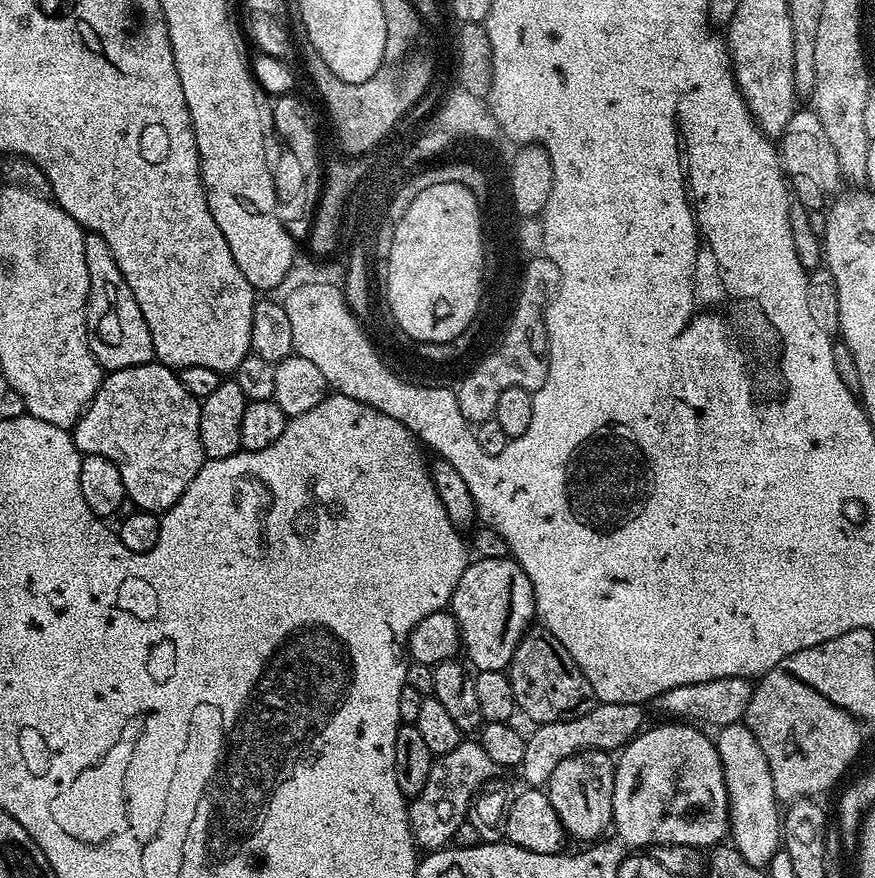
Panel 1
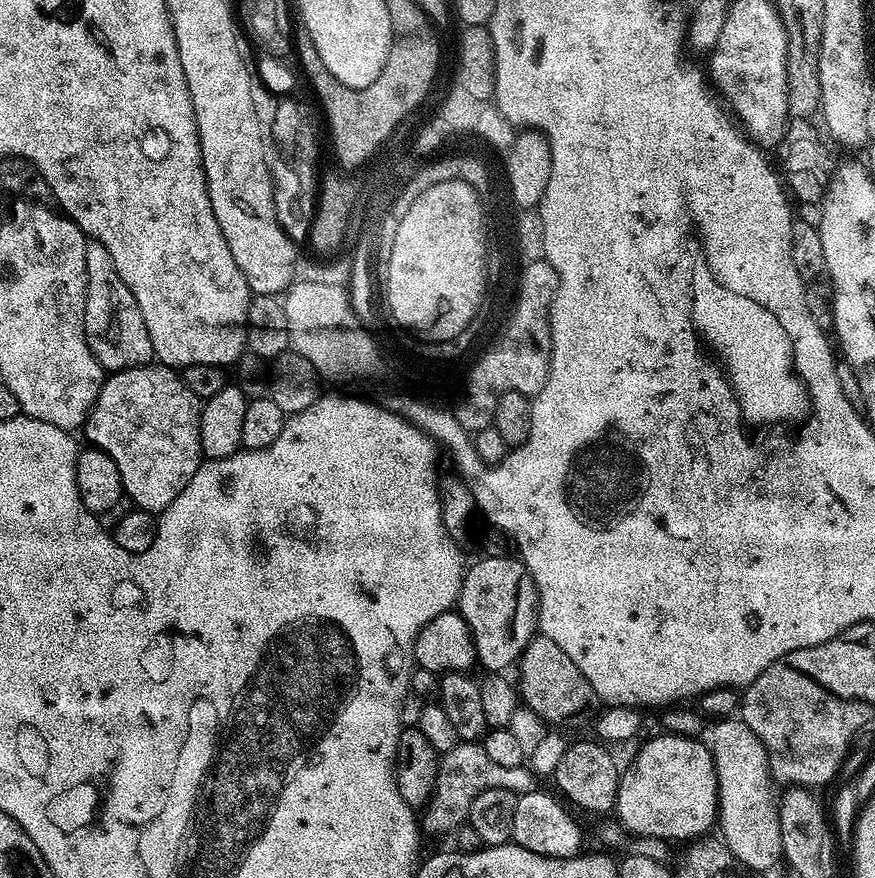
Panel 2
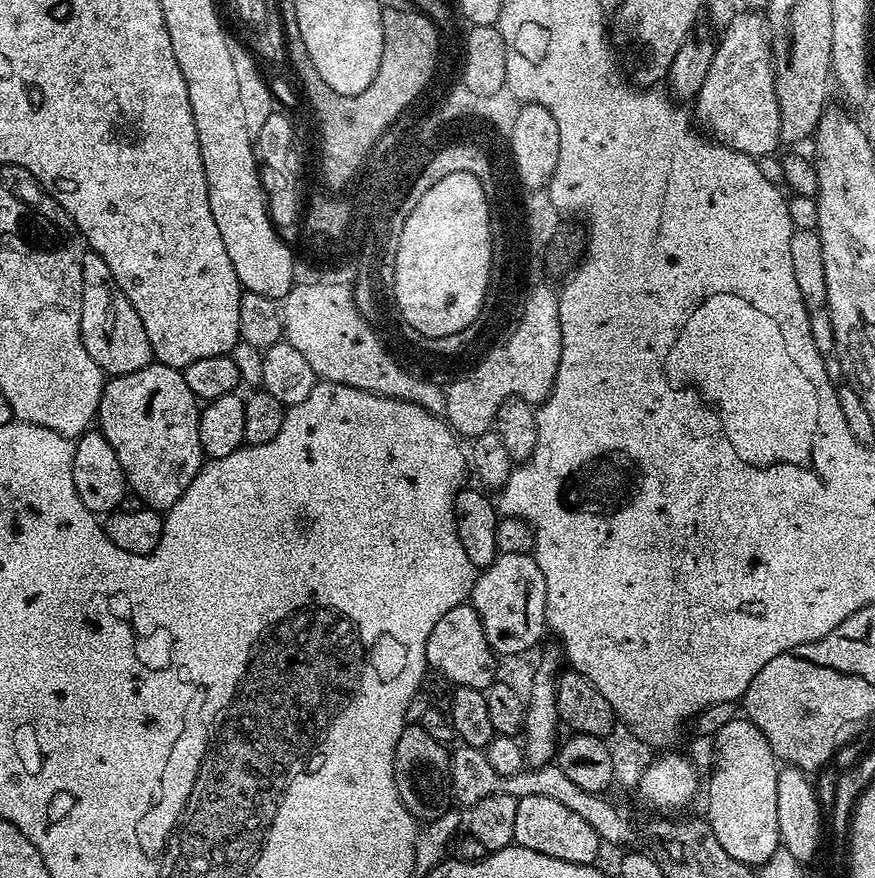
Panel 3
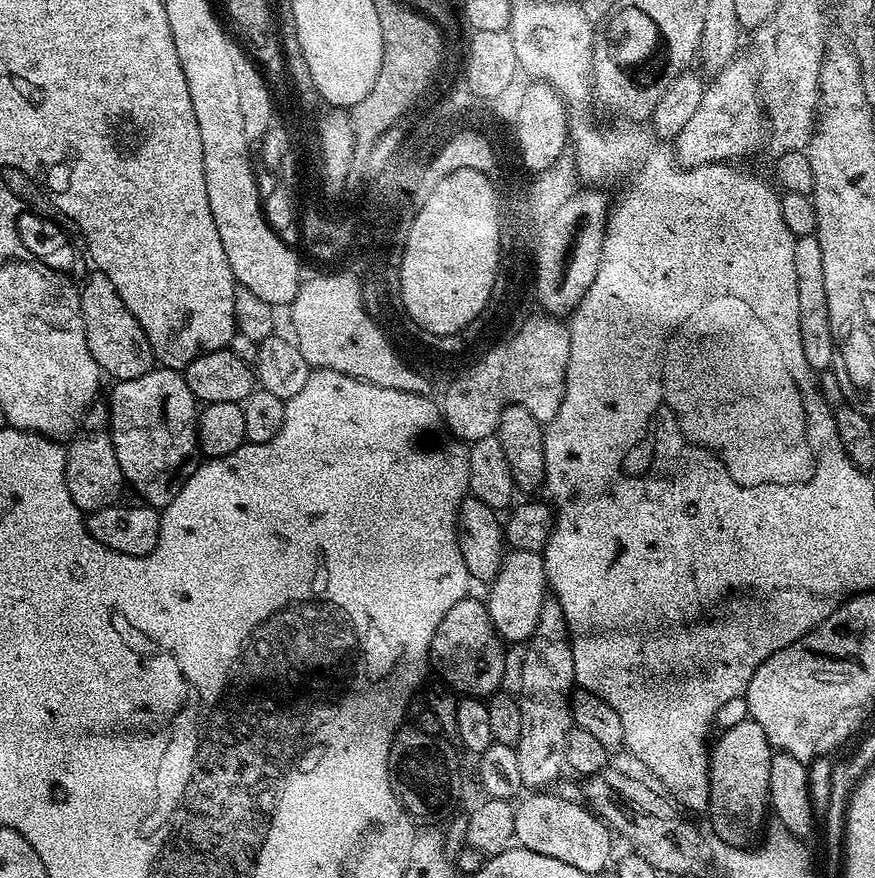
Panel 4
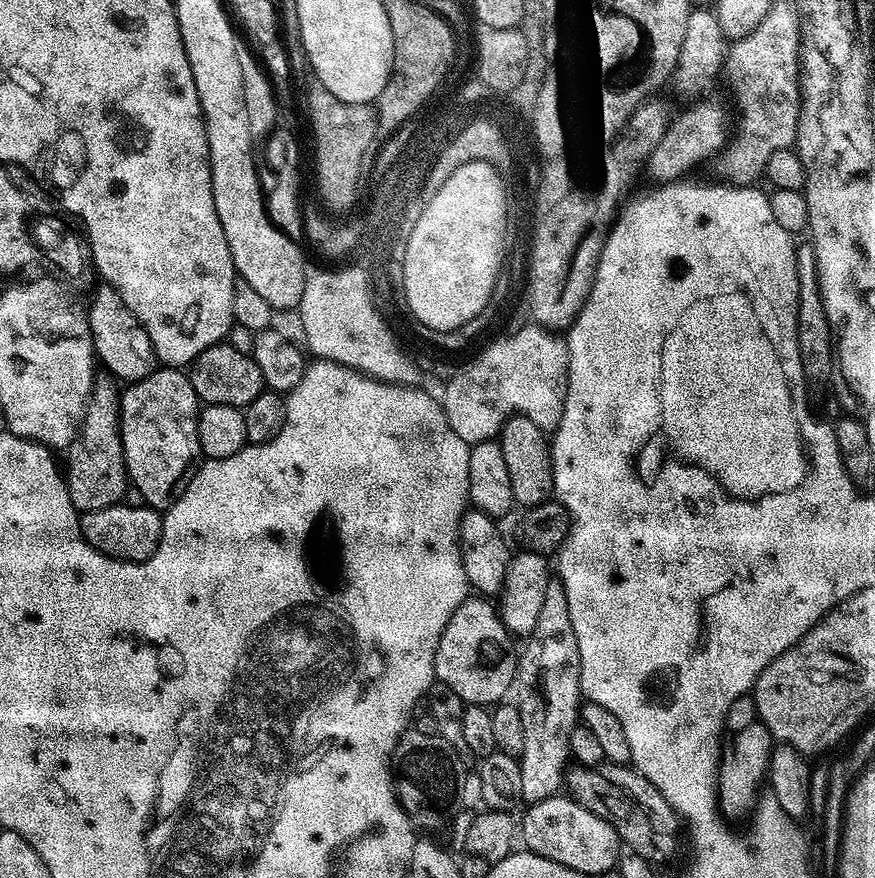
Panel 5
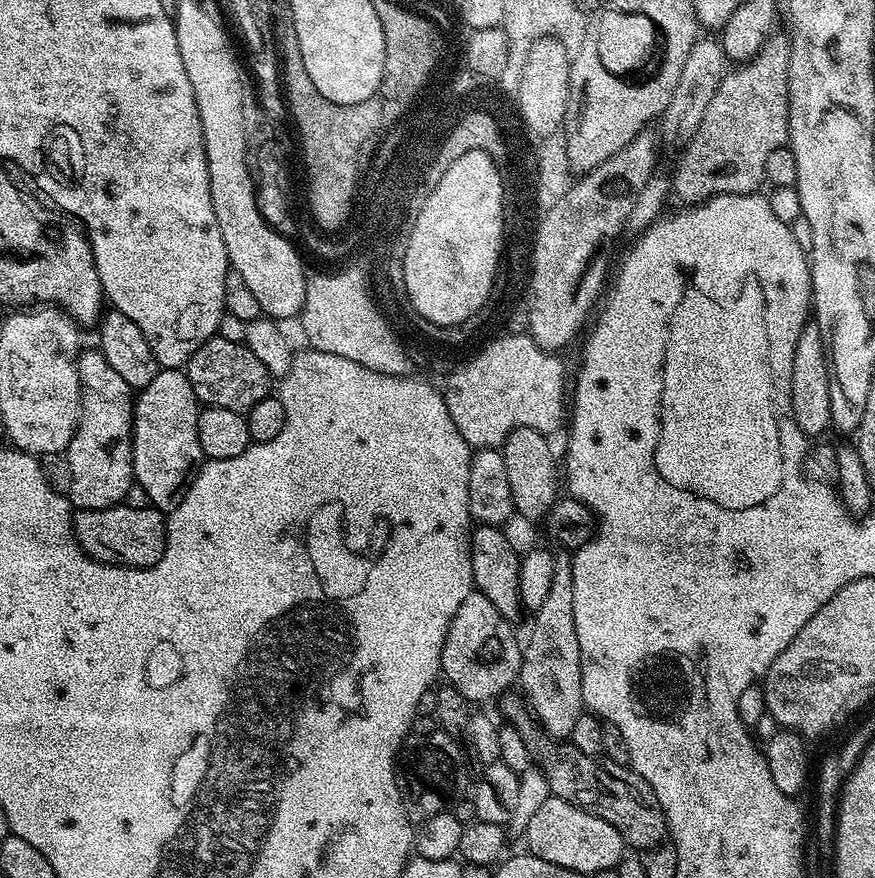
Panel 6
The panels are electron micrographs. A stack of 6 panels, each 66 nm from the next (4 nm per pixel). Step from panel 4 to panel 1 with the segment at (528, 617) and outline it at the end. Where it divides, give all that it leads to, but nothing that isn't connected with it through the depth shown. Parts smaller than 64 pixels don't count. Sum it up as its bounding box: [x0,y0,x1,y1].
[450,556,536,672]

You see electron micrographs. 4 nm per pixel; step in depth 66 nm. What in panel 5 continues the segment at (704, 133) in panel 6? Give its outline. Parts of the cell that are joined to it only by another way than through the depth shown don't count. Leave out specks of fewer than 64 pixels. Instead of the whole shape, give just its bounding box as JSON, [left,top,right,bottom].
[714,7,802,186]

